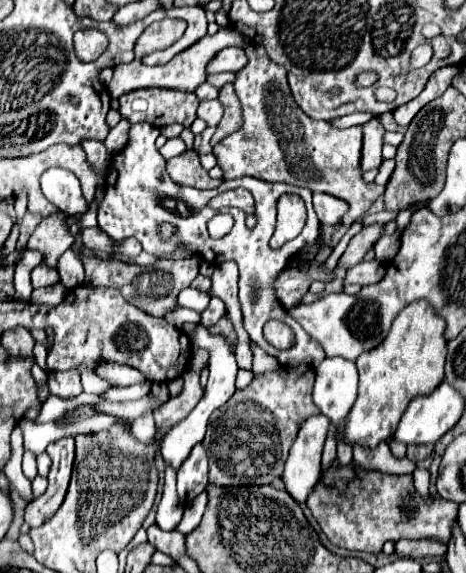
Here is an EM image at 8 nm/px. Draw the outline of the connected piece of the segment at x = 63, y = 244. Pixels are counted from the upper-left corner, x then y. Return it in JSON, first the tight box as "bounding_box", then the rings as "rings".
{"bounding_box":[27,217,75,267],"rings":[[[45,217],[31,233],[27,247],[41,251],[45,255],[45,263],[55,267],[59,255],[63,255],[73,245],[73,241],[75,237],[69,233],[65,217]]]}

